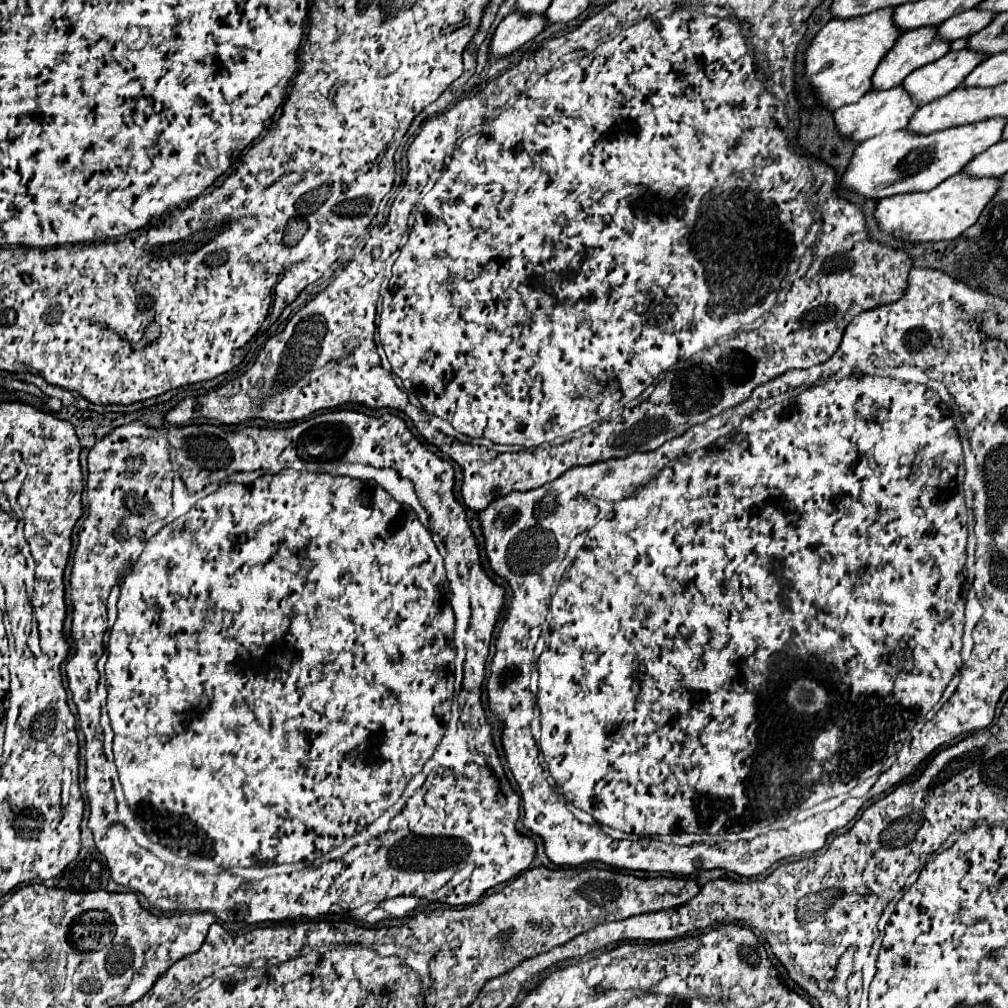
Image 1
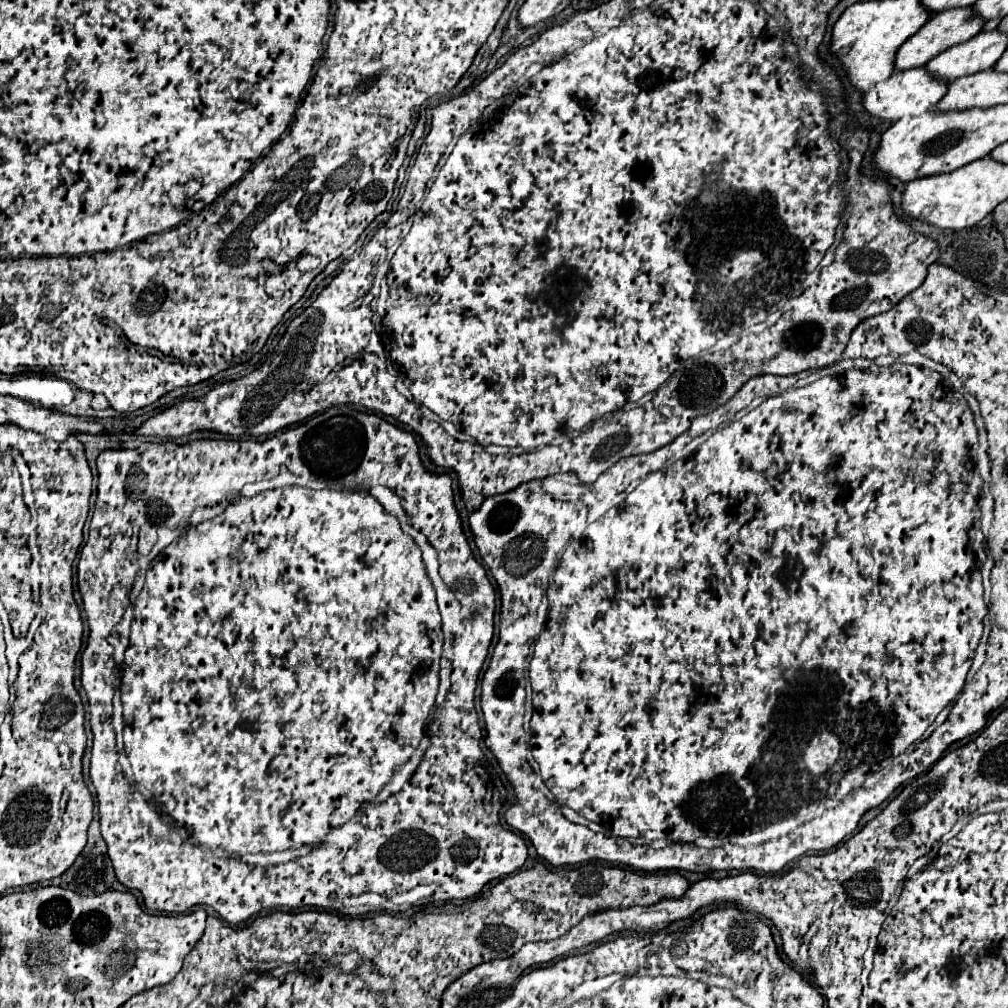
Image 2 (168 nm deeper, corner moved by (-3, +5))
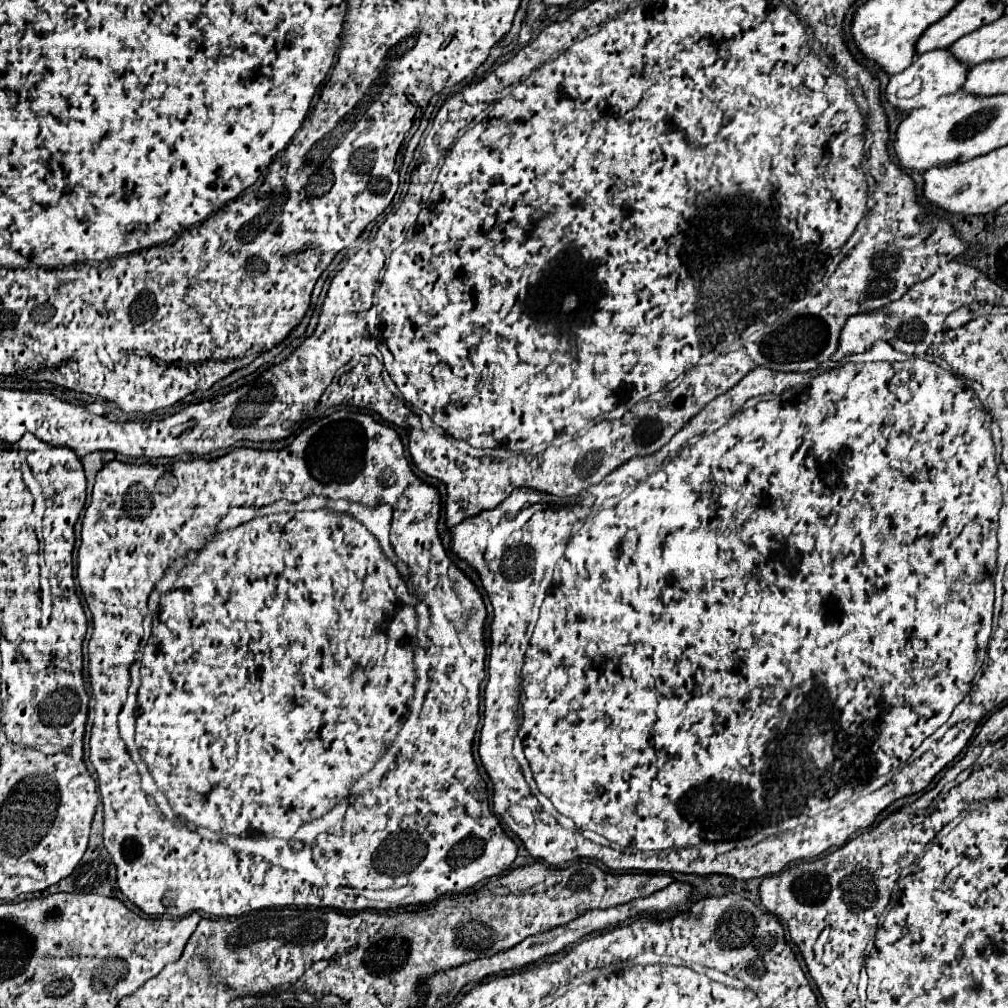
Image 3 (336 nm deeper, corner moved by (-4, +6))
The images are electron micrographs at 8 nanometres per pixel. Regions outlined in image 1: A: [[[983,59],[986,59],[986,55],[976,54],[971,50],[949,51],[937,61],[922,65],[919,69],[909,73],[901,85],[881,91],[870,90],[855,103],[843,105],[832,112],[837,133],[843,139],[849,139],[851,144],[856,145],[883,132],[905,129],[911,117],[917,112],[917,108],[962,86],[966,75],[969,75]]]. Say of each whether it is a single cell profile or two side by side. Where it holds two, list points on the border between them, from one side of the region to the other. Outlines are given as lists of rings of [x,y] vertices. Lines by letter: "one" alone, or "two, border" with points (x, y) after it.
A: two, border (901, 84), (909, 95), (919, 106)

